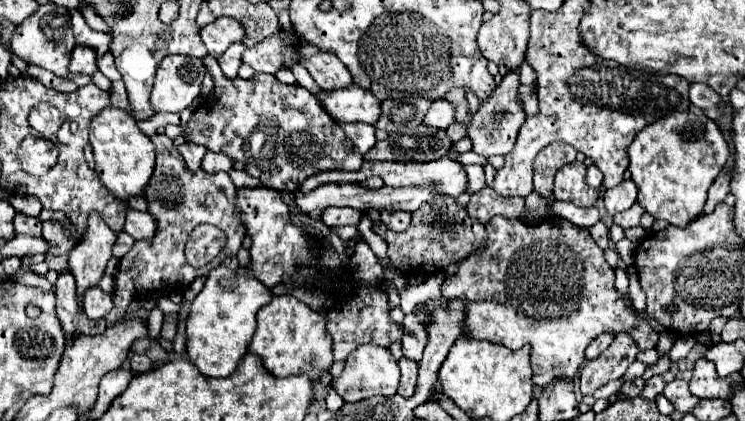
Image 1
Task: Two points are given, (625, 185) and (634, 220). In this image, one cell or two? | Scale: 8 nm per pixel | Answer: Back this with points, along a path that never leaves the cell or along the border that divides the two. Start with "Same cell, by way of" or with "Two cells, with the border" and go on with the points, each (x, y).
Two cells, with the border (613, 217), (616, 214), (623, 212), (624, 210), (629, 210), (637, 201)

